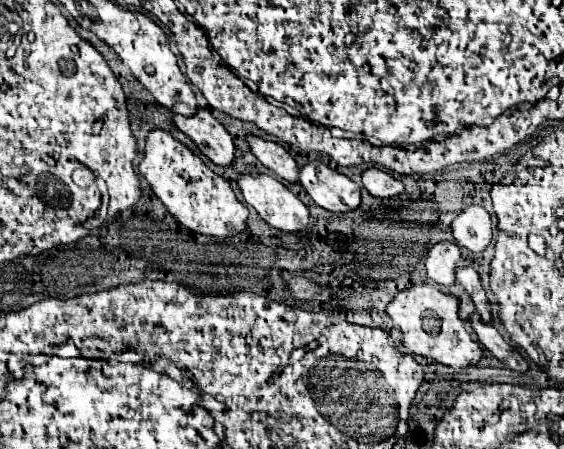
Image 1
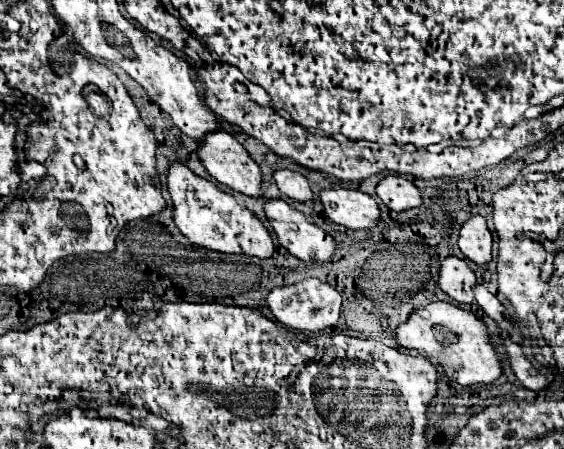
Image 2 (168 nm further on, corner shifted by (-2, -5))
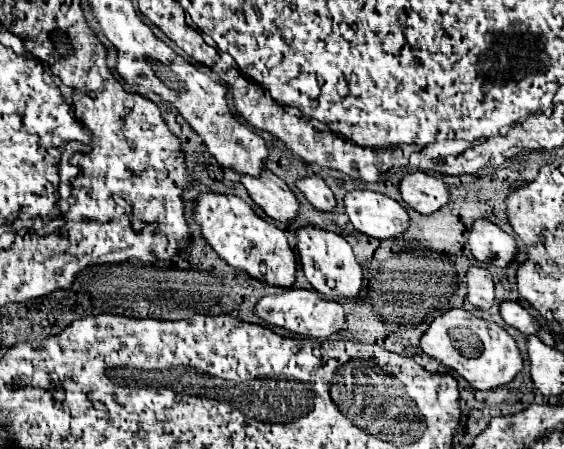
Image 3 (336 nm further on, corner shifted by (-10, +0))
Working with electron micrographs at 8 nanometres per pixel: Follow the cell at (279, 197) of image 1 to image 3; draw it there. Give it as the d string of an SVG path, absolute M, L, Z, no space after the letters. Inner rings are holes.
M314 226L300 228L298 234L298 248L300 248L300 262L304 268L304 274L312 288L326 298L356 298L358 292L362 290L362 266L358 264L352 246L334 232L324 232L316 230Z

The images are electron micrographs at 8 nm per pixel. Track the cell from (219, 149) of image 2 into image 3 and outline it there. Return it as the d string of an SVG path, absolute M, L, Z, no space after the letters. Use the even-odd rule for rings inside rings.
M264 170L260 178L242 176L242 184L248 190L250 198L266 212L268 218L278 222L296 220L298 198L278 176Z

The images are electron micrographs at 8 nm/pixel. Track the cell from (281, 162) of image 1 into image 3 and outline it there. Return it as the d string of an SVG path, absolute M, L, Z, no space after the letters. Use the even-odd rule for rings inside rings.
M318 176L302 178L296 182L296 186L302 190L306 200L318 210L318 212L332 212L336 208L336 198L332 190L326 186L326 182Z

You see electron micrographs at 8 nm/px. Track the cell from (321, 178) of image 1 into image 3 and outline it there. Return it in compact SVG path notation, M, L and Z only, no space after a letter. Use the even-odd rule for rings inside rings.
M354 190L344 198L346 214L352 226L378 240L396 240L404 238L410 216L402 204L392 200L386 194L372 190Z

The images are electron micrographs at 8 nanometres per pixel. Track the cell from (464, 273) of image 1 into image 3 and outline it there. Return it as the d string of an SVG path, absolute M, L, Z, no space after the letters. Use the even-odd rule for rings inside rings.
M510 300L502 302L502 304L500 304L500 312L502 312L502 318L504 318L504 322L506 322L508 326L520 330L520 332L526 334L526 336L540 332L540 324L532 318L532 314L530 314L526 308L520 306L518 302L510 302Z

